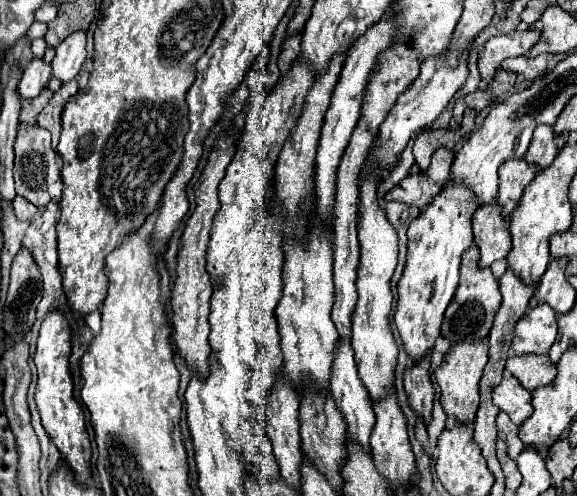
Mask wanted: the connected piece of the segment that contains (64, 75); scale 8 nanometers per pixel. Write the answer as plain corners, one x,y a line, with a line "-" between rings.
77,30
57,48
55,58
51,62
53,76
65,84
79,74
83,62
85,62
85,32

